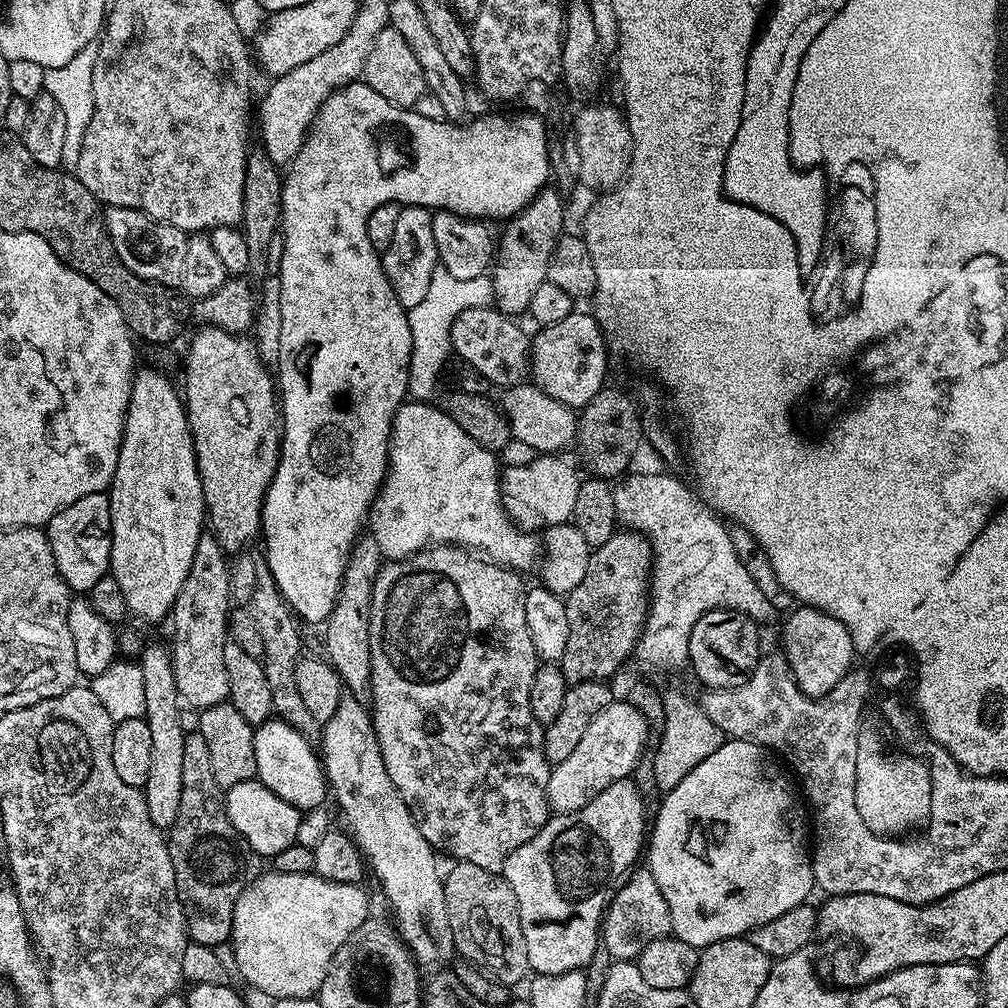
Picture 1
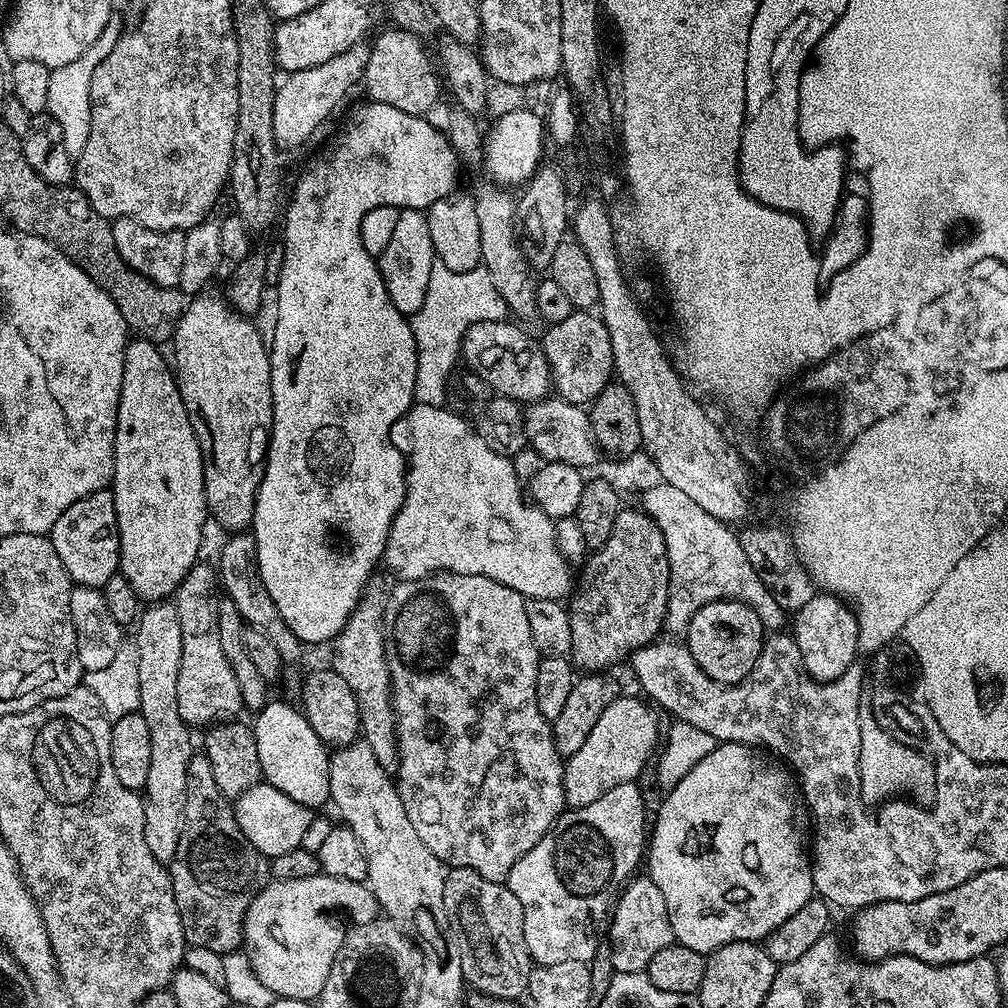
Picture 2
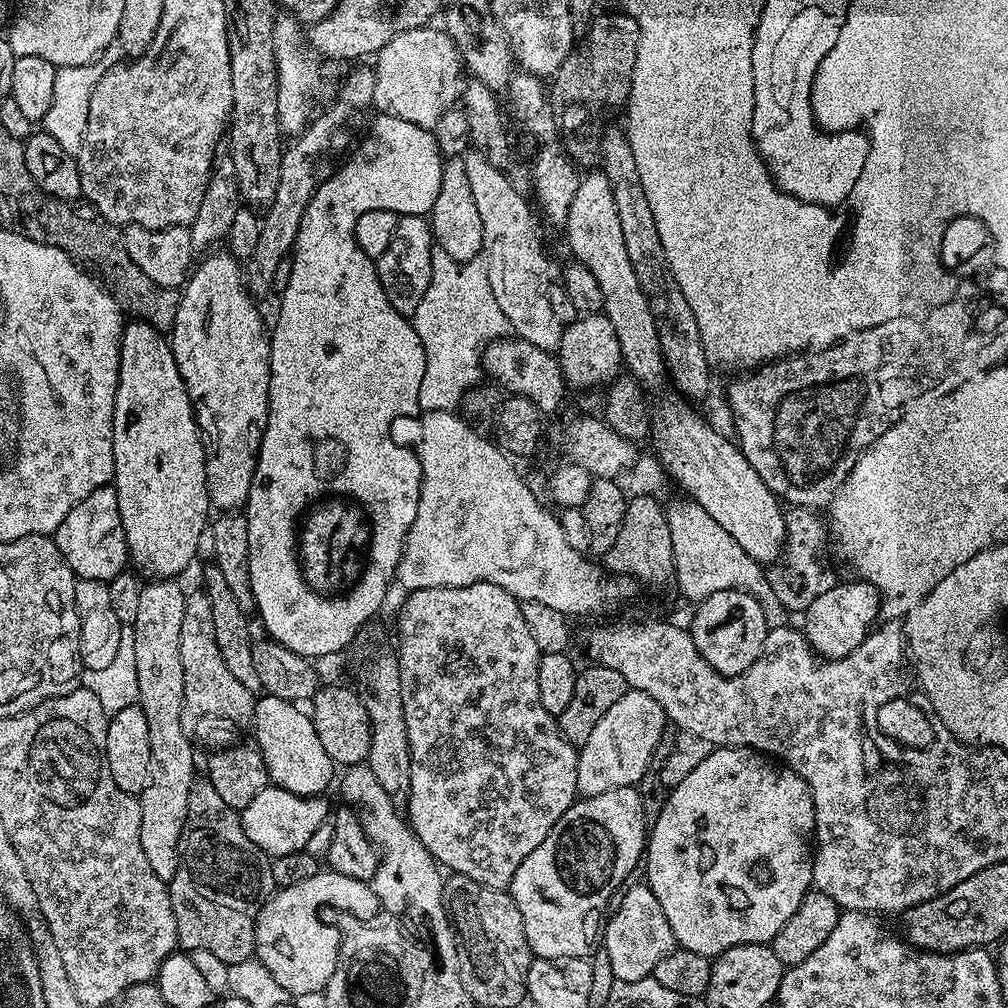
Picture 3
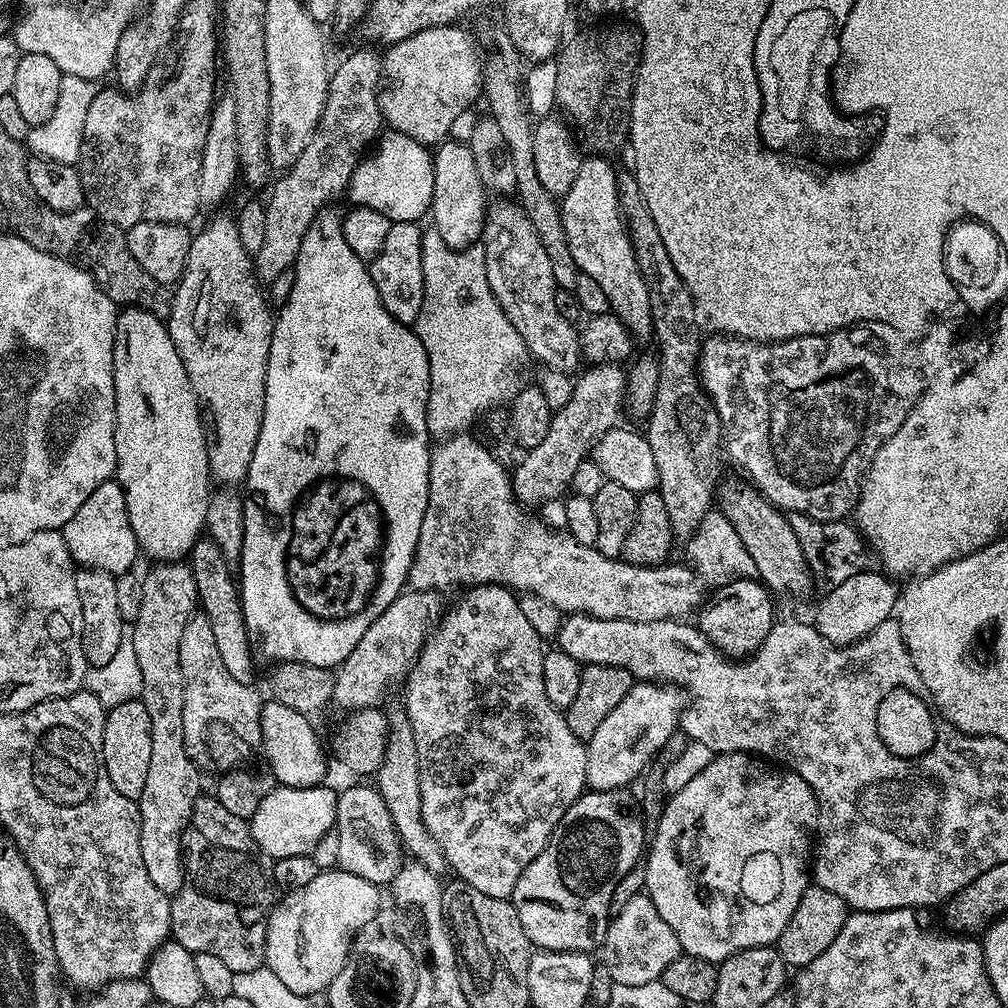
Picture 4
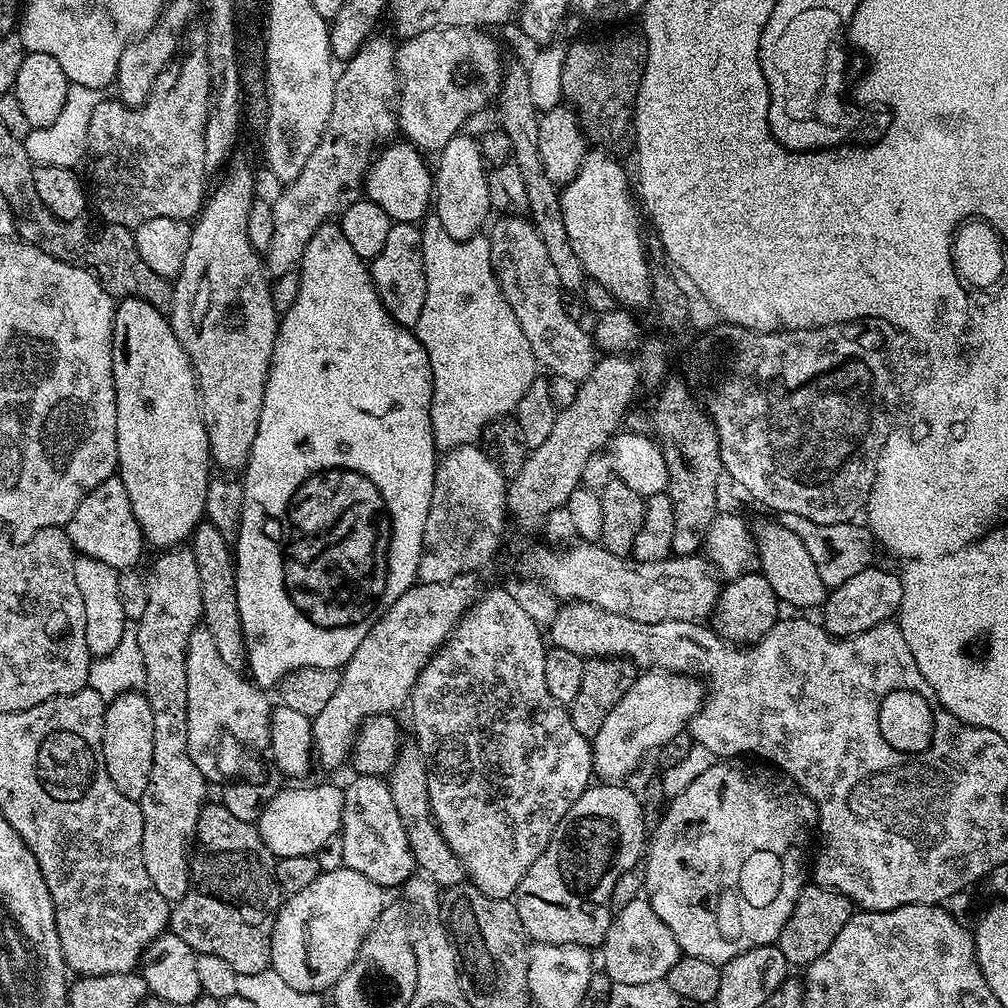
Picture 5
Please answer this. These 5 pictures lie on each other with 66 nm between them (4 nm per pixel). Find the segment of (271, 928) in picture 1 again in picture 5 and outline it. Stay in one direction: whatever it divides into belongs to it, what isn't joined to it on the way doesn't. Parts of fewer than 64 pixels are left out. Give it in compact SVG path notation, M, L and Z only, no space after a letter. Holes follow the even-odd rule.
M339 868L321 872L310 886L291 893L281 903L272 925L270 968L295 990L327 993L346 974L377 920L385 915L385 889L358 870Z

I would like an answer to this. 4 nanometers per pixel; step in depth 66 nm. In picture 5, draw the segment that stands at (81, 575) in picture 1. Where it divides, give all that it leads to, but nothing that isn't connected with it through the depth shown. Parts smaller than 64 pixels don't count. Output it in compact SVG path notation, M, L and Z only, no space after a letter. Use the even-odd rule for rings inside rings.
M116 474L94 486L94 490L78 502L78 510L74 510L66 531L79 555L96 558L98 562L106 562L106 566L117 570L135 569L146 549L138 518L134 518L134 510L130 510L130 494L126 494L126 486Z

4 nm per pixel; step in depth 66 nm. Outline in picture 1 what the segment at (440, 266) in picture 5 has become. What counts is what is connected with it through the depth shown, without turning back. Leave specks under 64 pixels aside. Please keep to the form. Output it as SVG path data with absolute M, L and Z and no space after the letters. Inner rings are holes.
M437 267L430 277L430 286L418 306L407 309L410 322L410 338L412 353L410 354L410 370L408 371L408 396L416 402L428 402L436 392L436 383L441 382L444 364L450 359L453 351L451 327L454 320L466 307L489 307L493 303L492 282L487 275L470 278L466 283L454 278L450 270Z

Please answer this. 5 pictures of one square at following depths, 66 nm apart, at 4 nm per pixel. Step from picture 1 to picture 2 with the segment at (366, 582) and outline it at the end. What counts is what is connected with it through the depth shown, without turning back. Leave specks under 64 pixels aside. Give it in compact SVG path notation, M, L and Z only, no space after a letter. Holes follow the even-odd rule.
M375 586L369 587L364 595L360 597L356 608L350 614L350 618L346 622L346 626L342 626L340 633L336 635L336 639L331 641L330 649L332 648L332 660L330 666L337 674L341 676L346 682L346 686L350 686L350 690L354 692L354 698L360 707L360 731L362 739L370 746L370 750L374 750L374 758L378 758L378 766L382 766L389 774L395 773L396 763L400 760L398 758L398 746L396 745L396 711L392 708L392 683L390 682L390 674L388 673L388 654L386 651L386 621L384 618L385 605L382 603L382 596L380 600L380 592Z

